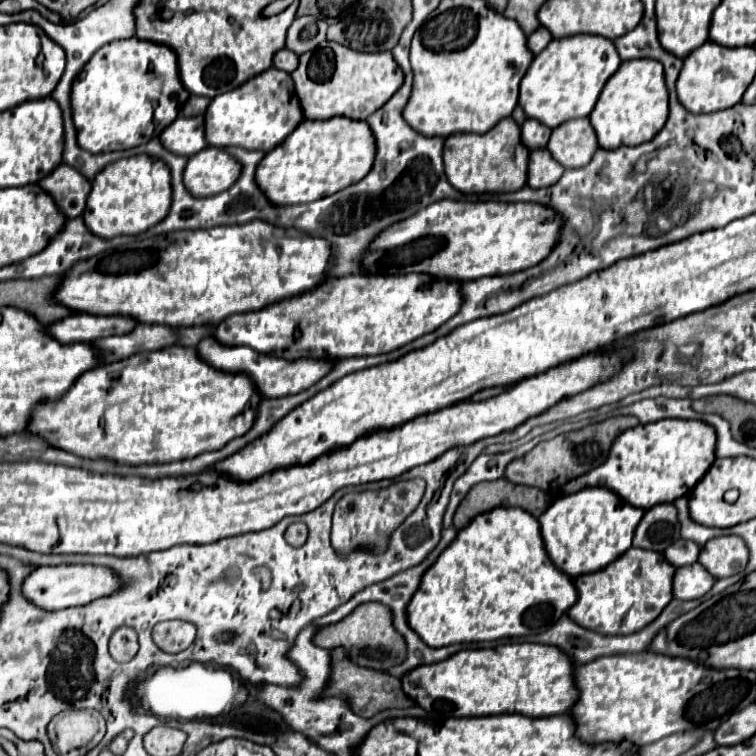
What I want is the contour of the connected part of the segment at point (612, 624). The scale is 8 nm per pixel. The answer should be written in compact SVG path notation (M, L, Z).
M630 548L622 558L598 570L596 574L584 574L574 580L578 590L578 602L568 610L568 616L600 634L634 634L654 622L656 616L668 606L674 598L672 594L672 578L676 568L670 562L664 562L664 554L656 554L654 550Z

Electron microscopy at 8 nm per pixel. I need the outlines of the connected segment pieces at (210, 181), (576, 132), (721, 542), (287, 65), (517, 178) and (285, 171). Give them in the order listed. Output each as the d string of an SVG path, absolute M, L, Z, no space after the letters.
M208 146L192 156L184 170L184 184L194 196L216 196L240 178L240 162L220 148Z
M580 118L560 124L556 130L552 130L548 150L564 168L586 166L592 160L592 154L598 150L598 138L590 120Z
M718 536L708 540L700 550L700 564L714 578L728 578L744 572L748 564L748 546L736 536Z
M282 48L282 50L276 52L276 56L274 56L274 68L292 72L292 70L296 70L296 66L298 66L298 56L292 54L292 50Z
M512 116L500 120L488 134L452 134L446 138L446 144L444 144L444 170L446 170L448 182L464 194L520 190L528 180L528 172L526 172L528 158L530 158L530 150L522 144L520 126L514 122Z
M340 116L328 118L328 120L304 120L280 146L276 146L276 150L270 150L264 156L264 160L258 164L258 170L256 170L256 182L272 204L278 204L278 206L308 204L308 202L332 196L360 182L372 170L374 158L376 158L376 140L372 138L372 130L366 122L340 118Z

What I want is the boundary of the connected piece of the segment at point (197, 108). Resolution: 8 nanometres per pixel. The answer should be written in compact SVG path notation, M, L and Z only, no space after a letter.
M190 95L190 98L184 103L184 116L196 116L196 114L204 114L204 110L209 103L209 99L204 96Z

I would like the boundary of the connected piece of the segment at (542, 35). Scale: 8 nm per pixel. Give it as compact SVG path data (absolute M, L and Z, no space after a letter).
M540 26L532 36L528 36L528 46L530 46L530 50L534 52L534 54L538 54L542 48L546 48L548 46L548 42L552 40L552 34L550 34L550 30L548 28L544 28L544 26Z

